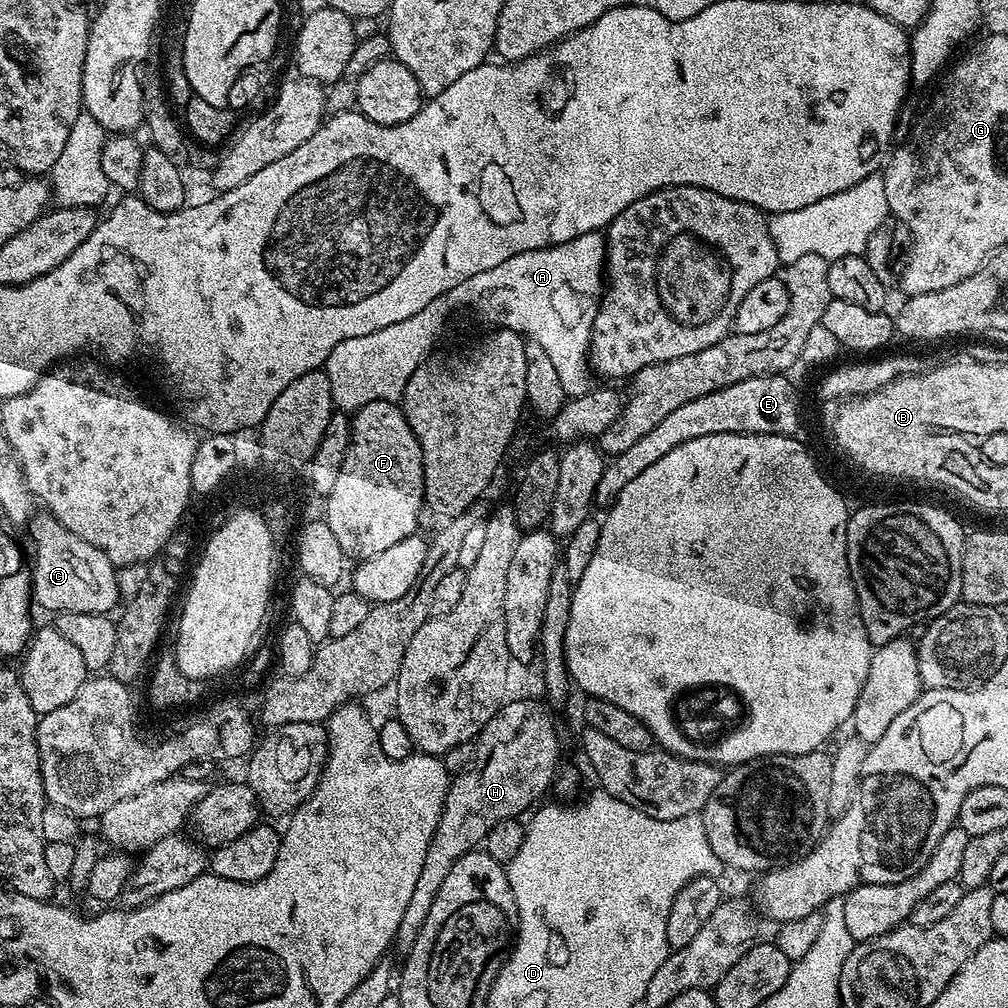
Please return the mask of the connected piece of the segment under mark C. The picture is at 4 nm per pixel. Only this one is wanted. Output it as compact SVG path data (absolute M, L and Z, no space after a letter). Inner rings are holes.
M47 510L33 515L26 525L32 535L30 548L30 571L32 574L32 598L49 614L73 612L74 614L108 614L122 597L116 581L117 565L102 554L96 546L90 546L78 534L66 530Z

